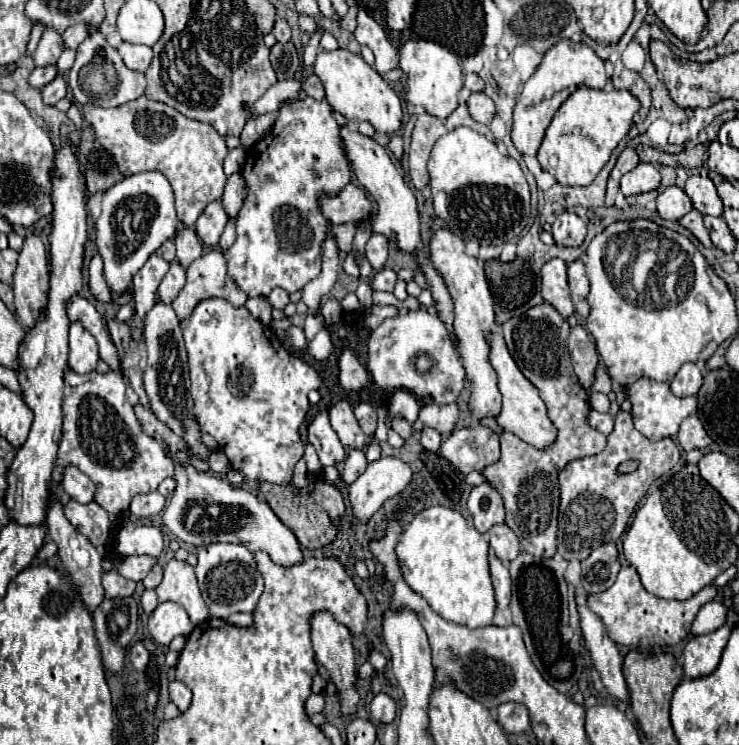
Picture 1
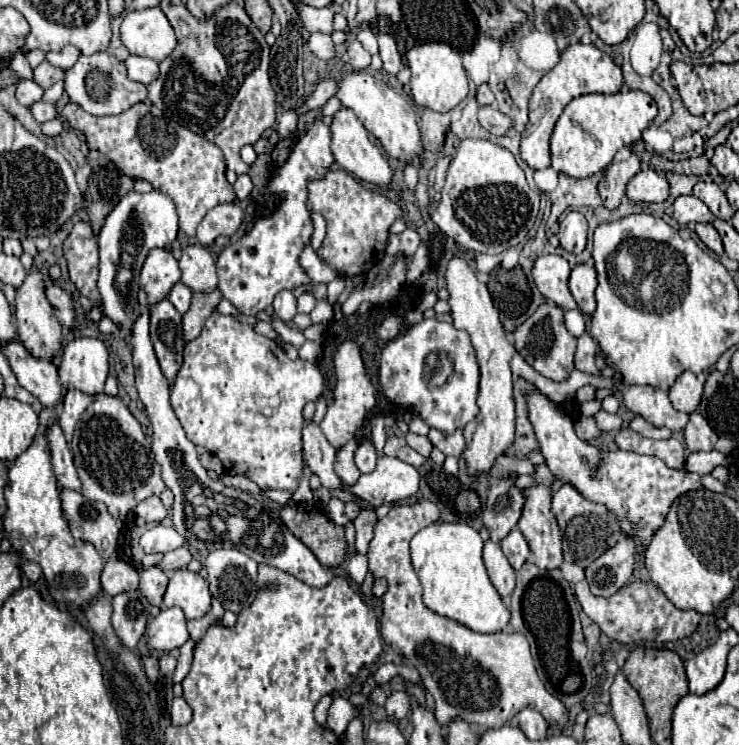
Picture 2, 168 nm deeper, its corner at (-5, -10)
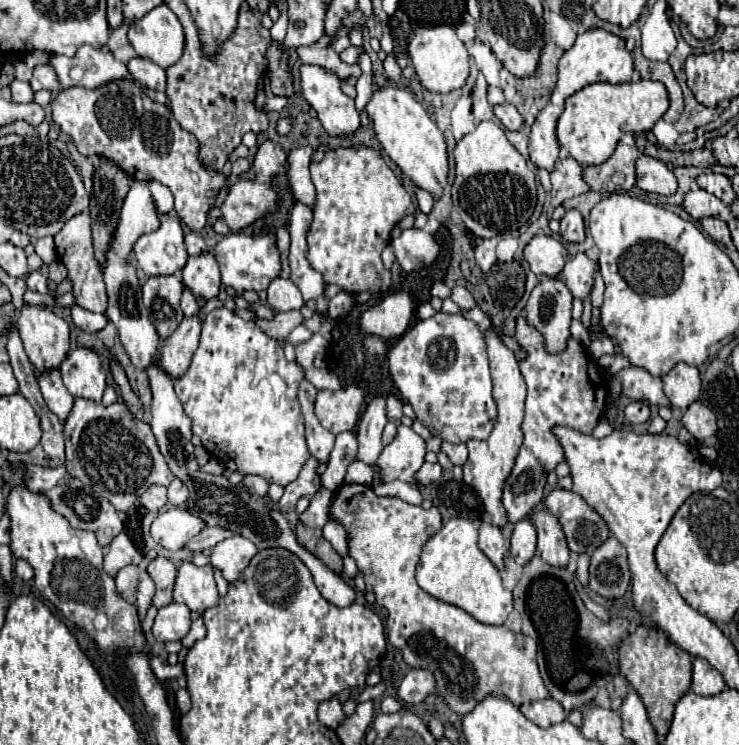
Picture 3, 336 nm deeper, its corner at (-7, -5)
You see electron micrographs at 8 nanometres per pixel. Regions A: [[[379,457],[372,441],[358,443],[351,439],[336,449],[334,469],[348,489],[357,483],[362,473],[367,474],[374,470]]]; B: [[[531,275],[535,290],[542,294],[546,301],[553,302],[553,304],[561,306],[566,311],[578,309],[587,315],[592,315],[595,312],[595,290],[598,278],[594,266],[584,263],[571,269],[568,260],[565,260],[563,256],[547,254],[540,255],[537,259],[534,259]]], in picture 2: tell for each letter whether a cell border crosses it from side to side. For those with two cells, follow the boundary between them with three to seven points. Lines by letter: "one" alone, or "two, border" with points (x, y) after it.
A: two, border (359, 443), (354, 452), (353, 459), (354, 464), (362, 472)
B: two, border (571, 269), (568, 273), (567, 284), (578, 308)

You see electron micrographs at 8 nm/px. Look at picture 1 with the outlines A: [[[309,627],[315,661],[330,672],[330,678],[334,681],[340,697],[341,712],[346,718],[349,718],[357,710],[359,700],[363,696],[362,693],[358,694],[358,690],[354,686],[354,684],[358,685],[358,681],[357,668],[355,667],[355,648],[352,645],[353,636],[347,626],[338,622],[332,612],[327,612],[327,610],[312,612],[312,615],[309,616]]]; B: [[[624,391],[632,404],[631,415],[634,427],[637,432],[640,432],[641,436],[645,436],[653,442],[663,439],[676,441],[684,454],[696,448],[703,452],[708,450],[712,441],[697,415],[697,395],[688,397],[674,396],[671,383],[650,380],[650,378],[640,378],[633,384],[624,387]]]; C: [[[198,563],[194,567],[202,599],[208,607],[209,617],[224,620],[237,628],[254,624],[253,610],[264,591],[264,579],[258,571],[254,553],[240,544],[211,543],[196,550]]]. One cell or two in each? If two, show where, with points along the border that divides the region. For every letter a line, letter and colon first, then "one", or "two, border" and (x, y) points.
A: one
B: two, border (696, 414), (694, 412), (691, 413), (679, 424), (676, 440)
C: two, border (252, 613), (236, 611), (224, 620)

